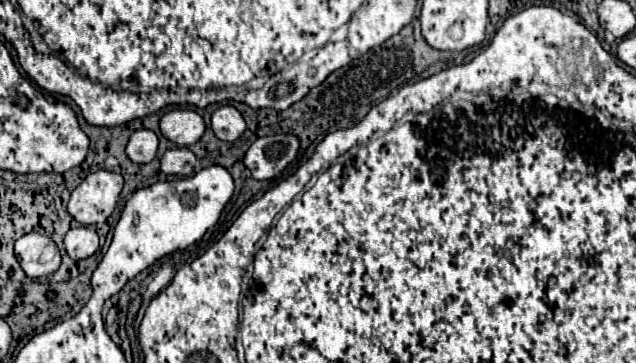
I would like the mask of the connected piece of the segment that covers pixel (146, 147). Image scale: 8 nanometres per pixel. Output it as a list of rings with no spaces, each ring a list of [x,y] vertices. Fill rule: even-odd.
[[[150,129],[134,131],[126,145],[126,155],[134,163],[150,163],[156,157],[156,151],[158,151],[158,137]]]

